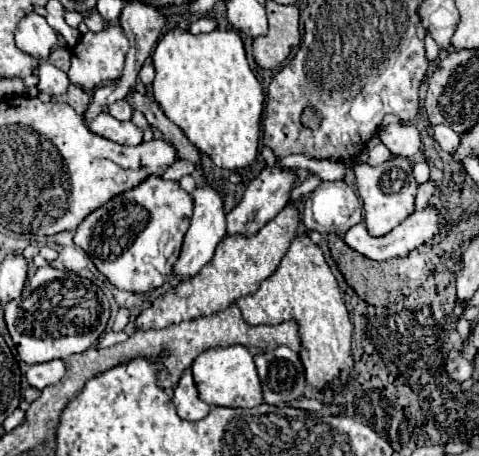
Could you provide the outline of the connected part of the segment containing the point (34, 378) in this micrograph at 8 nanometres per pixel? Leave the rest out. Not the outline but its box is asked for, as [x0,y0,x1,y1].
[26,360,64,390]

